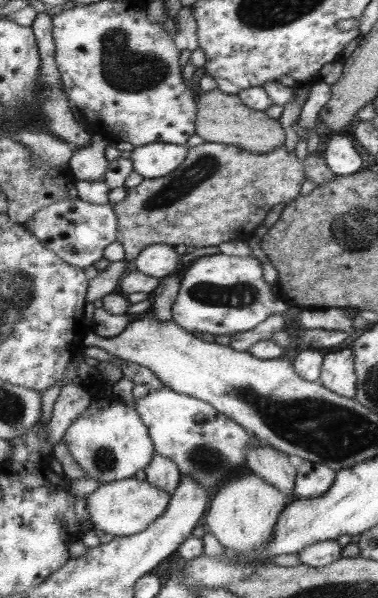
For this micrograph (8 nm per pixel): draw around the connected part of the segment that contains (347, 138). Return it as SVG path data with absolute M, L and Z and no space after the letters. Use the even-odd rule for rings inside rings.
M328 134L328 142L320 154L327 169L334 175L343 177L362 169L358 146L350 135Z

